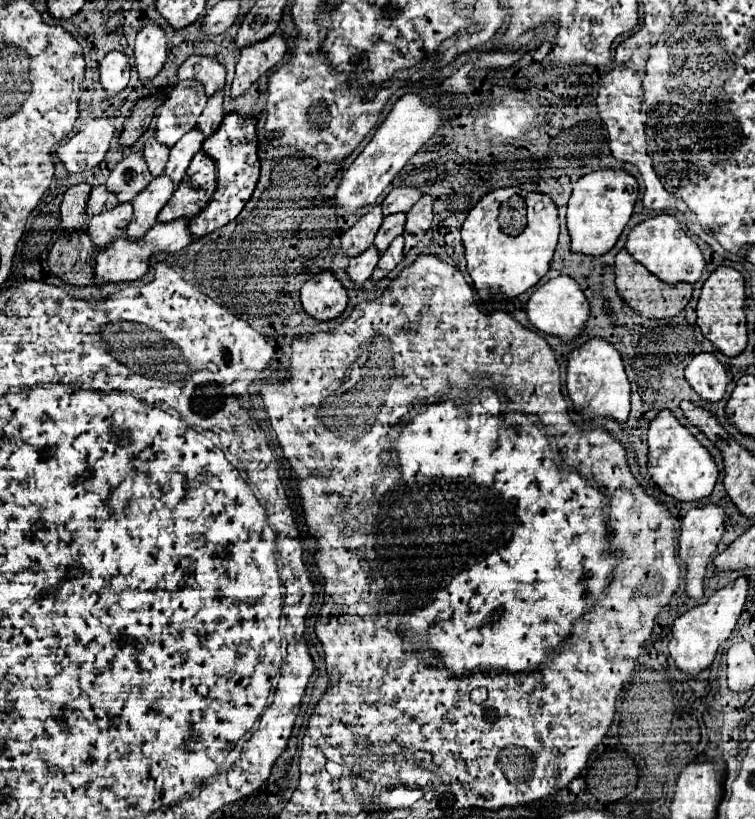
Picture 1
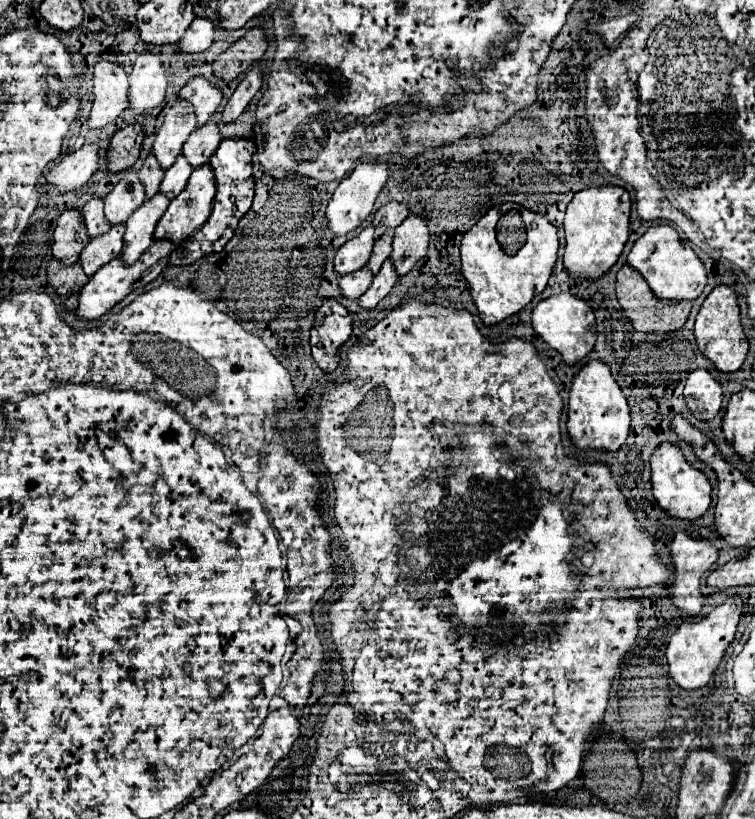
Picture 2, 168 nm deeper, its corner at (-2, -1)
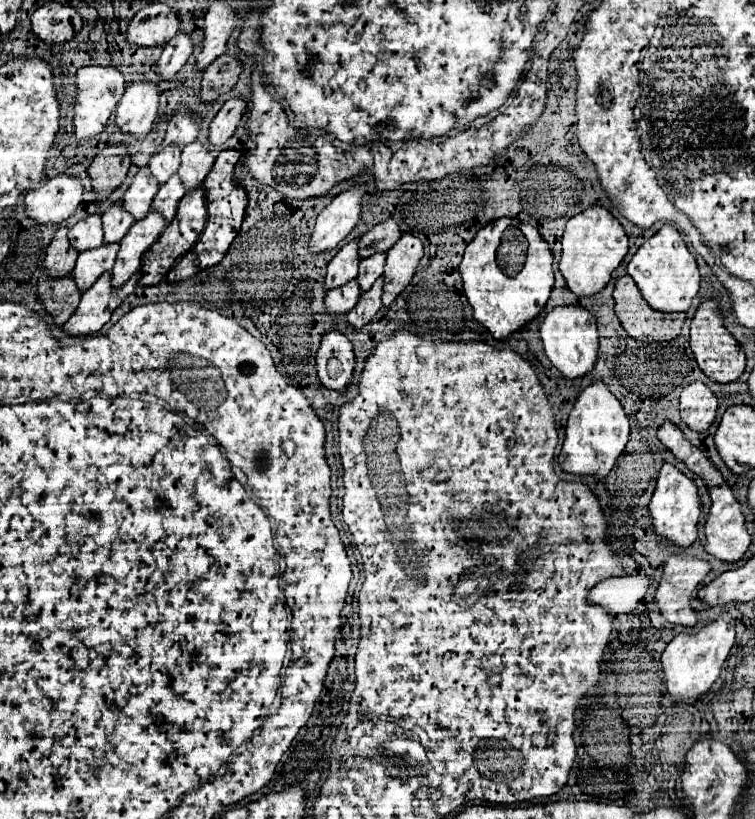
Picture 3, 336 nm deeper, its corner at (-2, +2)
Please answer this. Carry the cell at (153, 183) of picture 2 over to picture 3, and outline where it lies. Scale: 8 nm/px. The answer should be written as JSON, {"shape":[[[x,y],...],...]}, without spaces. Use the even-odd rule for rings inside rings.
{"shape":[[[144,167],[136,173],[130,189],[124,193],[122,209],[128,211],[136,221],[140,221],[140,217],[146,217],[146,213],[150,211],[156,193],[158,193],[158,181],[154,181],[150,169]]]}

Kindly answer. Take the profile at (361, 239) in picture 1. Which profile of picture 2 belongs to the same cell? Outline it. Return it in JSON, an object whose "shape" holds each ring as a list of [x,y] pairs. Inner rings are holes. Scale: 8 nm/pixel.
{"shape":[[[370,224],[358,236],[350,238],[338,248],[336,258],[334,258],[336,272],[344,276],[344,274],[360,270],[368,262],[372,246],[374,246],[374,226]]]}

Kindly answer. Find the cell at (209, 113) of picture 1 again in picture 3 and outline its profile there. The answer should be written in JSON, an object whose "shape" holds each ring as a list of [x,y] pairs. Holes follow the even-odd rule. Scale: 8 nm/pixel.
{"shape":[[[190,143],[182,147],[182,165],[178,169],[178,177],[188,191],[202,187],[206,173],[212,169],[216,161],[216,153],[210,153],[200,143]]]}

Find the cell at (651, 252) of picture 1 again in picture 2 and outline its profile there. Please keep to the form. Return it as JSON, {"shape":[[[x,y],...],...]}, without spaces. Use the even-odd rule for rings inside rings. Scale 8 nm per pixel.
{"shape":[[[658,224],[648,228],[632,246],[628,254],[628,264],[636,268],[652,292],[662,300],[694,300],[706,286],[706,270],[692,248],[682,246],[682,238],[676,228],[668,224]]]}

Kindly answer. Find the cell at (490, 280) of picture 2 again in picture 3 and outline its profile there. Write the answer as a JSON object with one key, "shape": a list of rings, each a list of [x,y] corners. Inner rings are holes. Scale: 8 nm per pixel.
{"shape":[[[502,217],[486,227],[482,227],[476,233],[474,241],[466,247],[464,259],[460,263],[460,275],[464,279],[464,293],[468,297],[468,303],[472,305],[474,319],[478,323],[482,323],[492,333],[494,339],[506,339],[512,333],[520,331],[530,321],[534,321],[538,317],[538,313],[544,309],[544,305],[550,297],[550,291],[554,287],[552,251],[550,251],[548,243],[540,237],[536,227],[532,227],[528,223],[520,223],[518,219]],[[510,225],[516,225],[528,241],[528,259],[516,277],[506,277],[502,273],[502,269],[496,265],[496,249],[502,241],[504,229]]]}

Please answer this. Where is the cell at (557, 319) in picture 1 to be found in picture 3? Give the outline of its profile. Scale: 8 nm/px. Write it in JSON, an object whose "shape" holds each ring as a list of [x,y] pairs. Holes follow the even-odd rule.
{"shape":[[[574,305],[554,307],[540,325],[540,337],[544,343],[546,357],[566,379],[584,377],[594,369],[594,363],[598,359],[598,329],[594,315],[586,309]]]}

